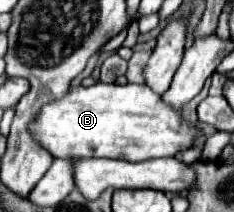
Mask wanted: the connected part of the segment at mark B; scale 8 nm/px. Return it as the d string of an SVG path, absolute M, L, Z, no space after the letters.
M97 82L93 86L71 86L69 92L63 98L57 98L49 104L45 104L37 116L33 116L29 120L29 132L35 138L37 144L41 144L45 150L51 152L53 158L115 158L115 160L129 160L129 162L141 162L141 160L151 160L151 158L161 158L161 156L177 156L181 150L187 150L191 146L191 142L197 138L195 136L195 126L187 126L181 120L181 114L175 112L171 106L167 106L159 94L155 94L147 84L105 84L105 82Z

